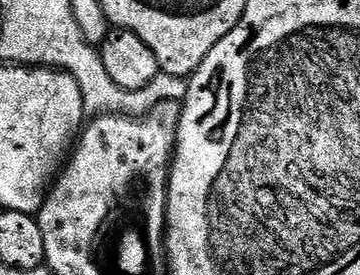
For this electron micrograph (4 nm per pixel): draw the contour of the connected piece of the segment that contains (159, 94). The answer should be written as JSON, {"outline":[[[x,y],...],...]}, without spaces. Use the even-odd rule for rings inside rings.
{"outline":[[[82,31],[77,32],[77,37],[73,37],[73,41],[65,41],[65,49],[57,49],[57,53],[53,53],[53,68],[72,74],[76,82],[79,83],[85,113],[89,117],[106,113],[119,113],[130,117],[144,116],[157,107],[159,103],[184,102],[189,90],[189,83],[186,78],[171,76],[162,72],[144,89],[131,91],[121,89],[107,73],[102,54],[89,44]]]}

